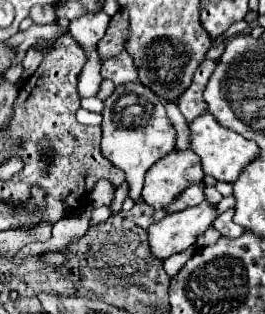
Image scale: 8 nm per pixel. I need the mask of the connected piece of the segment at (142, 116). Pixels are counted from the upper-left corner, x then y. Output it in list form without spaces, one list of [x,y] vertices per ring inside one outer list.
[[[140,81],[116,85],[114,93],[104,103],[102,117],[102,153],[110,163],[126,171],[130,199],[136,201],[144,185],[144,173],[156,163],[156,159],[176,147],[176,129],[166,115],[162,99]]]

